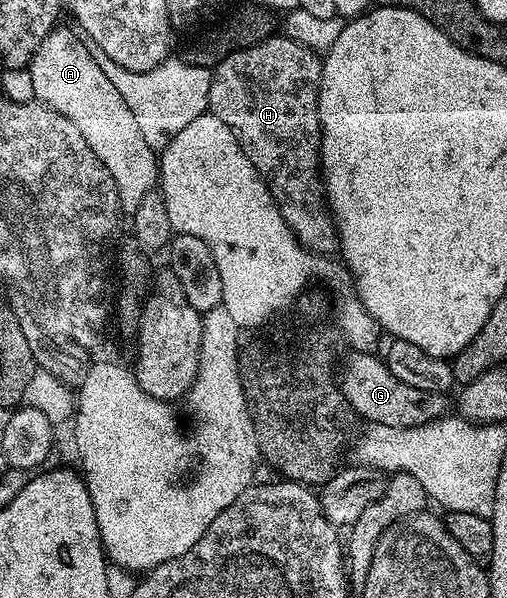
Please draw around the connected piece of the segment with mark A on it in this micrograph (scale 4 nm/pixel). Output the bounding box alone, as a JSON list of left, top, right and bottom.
[26,28,157,202]

